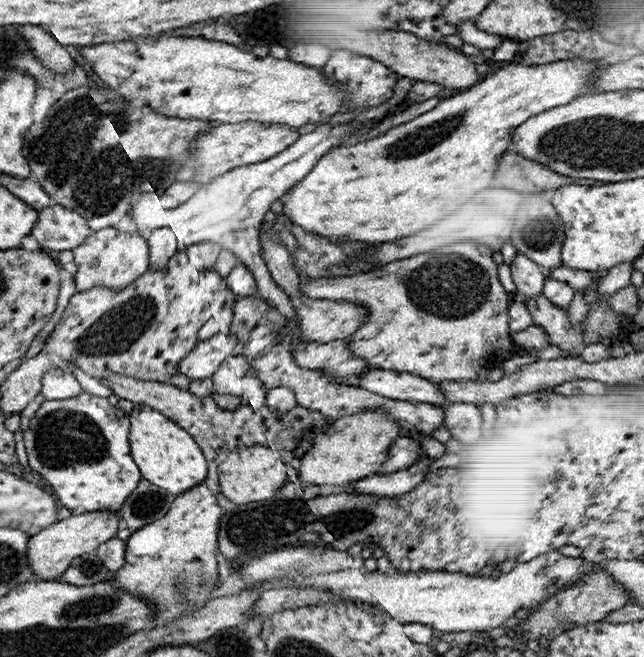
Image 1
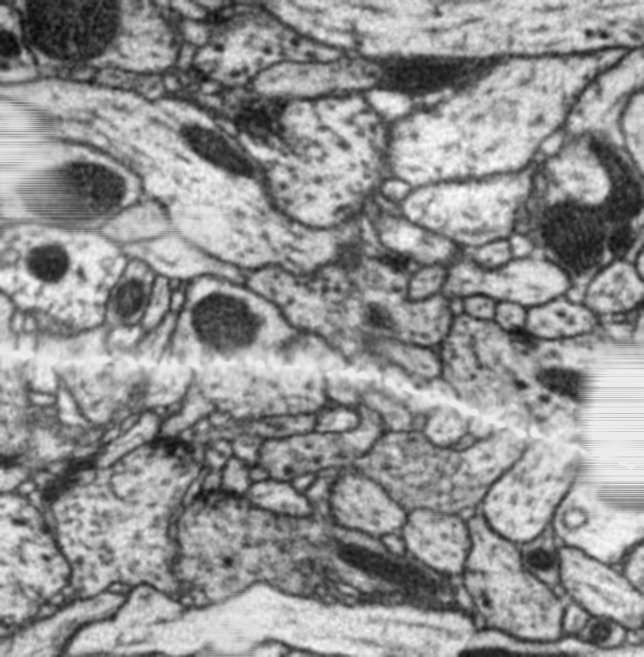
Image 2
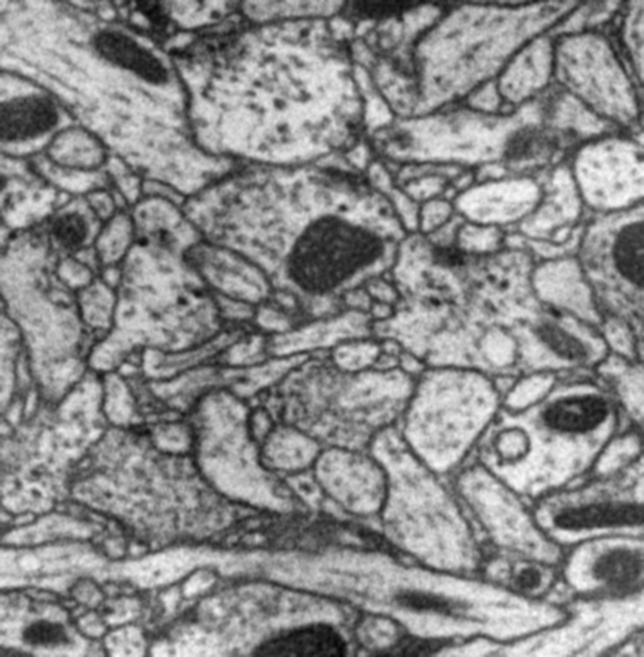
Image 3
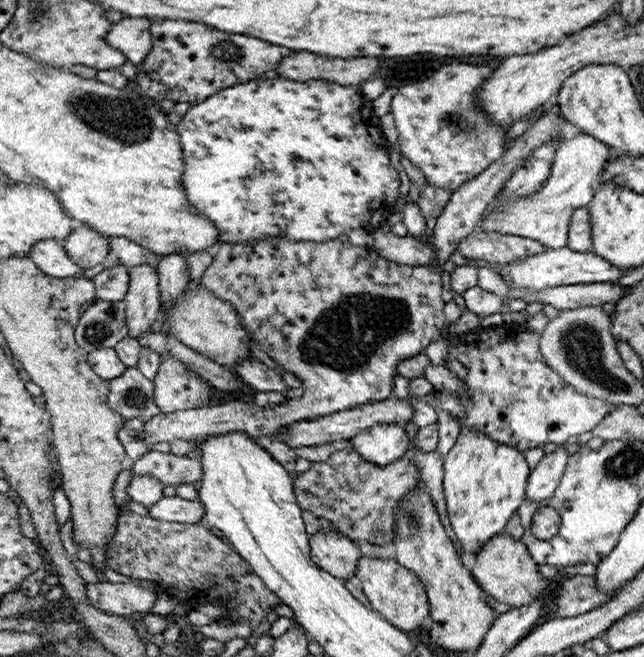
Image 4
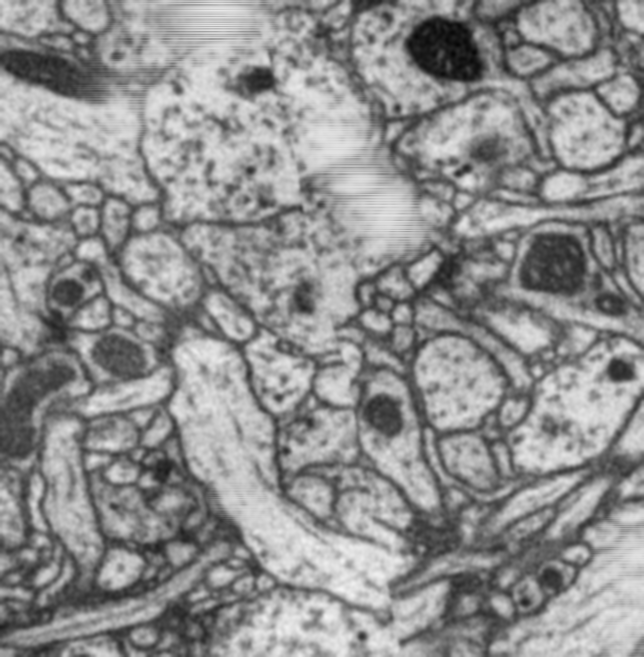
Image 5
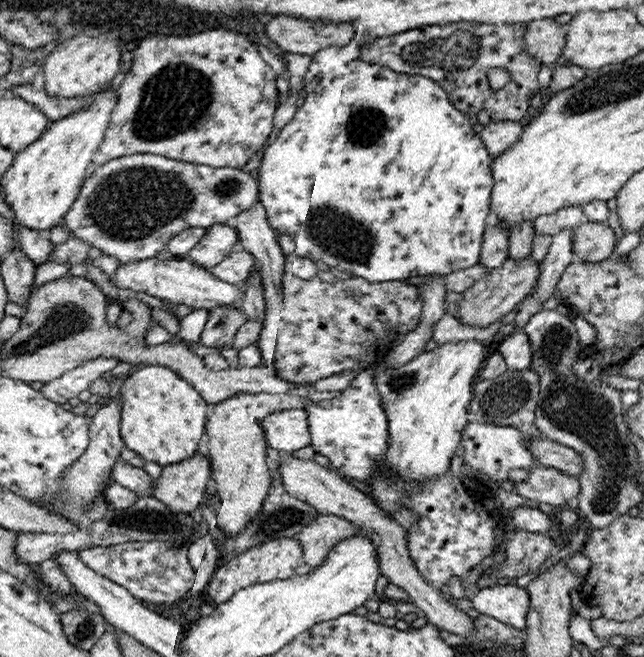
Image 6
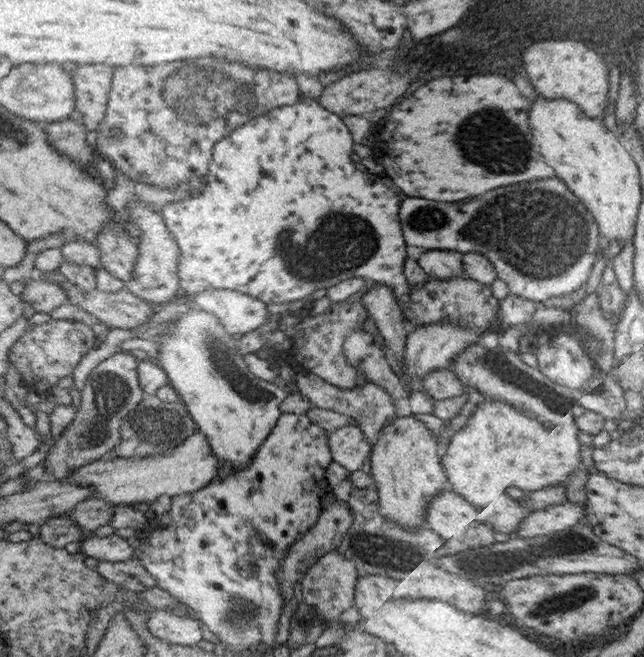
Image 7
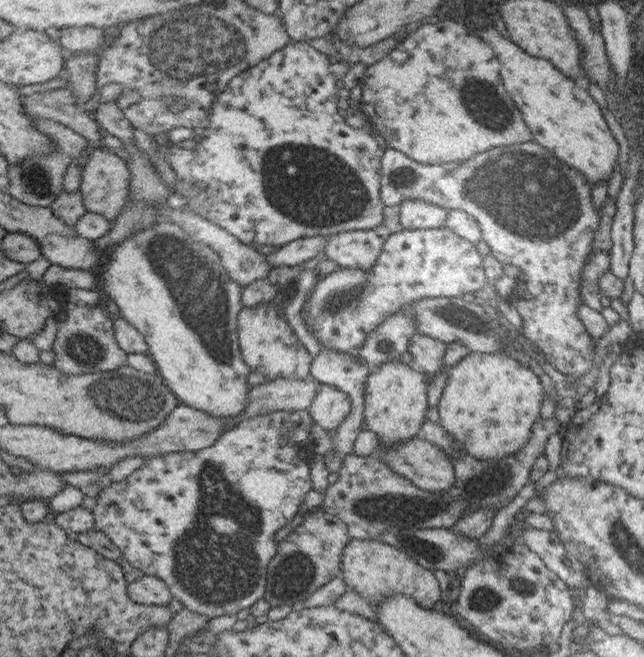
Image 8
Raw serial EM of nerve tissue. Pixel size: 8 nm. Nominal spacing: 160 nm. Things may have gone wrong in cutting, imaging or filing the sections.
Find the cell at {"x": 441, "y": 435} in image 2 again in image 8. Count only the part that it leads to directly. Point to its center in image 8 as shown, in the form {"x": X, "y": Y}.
{"x": 330, "y": 409}

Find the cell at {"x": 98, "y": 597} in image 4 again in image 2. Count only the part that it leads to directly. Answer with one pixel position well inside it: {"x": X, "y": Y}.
{"x": 36, "y": 644}

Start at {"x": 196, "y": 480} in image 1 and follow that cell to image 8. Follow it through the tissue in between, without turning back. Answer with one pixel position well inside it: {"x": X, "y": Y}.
{"x": 491, "y": 407}

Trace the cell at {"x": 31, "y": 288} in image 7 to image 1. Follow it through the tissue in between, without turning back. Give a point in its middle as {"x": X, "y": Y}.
{"x": 515, "y": 173}

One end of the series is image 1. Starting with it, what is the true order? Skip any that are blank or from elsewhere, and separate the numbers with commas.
1, 2, 3, 4, 5, 6, 7, 8

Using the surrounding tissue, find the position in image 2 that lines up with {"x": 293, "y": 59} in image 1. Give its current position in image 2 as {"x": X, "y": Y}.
{"x": 395, "y": 105}

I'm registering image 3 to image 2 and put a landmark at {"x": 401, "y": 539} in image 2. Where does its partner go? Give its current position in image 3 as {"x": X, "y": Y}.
{"x": 310, "y": 467}

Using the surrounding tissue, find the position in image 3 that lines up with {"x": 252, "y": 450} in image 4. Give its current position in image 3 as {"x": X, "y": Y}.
{"x": 228, "y": 370}

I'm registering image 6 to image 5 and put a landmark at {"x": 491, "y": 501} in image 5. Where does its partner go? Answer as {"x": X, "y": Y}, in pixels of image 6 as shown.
{"x": 147, "y": 543}

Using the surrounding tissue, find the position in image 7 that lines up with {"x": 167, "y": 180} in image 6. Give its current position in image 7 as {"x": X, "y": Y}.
{"x": 492, "y": 210}

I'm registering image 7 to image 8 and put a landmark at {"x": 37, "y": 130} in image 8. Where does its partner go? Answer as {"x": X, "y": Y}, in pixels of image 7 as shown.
{"x": 38, "y": 174}

